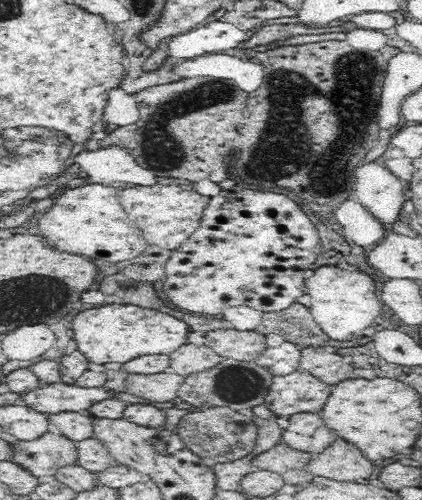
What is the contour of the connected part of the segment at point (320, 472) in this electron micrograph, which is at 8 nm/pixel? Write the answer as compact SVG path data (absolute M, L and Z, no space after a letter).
M341 436L335 438L329 448L325 448L317 458L311 458L307 464L307 470L315 476L349 482L369 478L373 474L373 468L373 462L367 460L355 444L343 440Z

